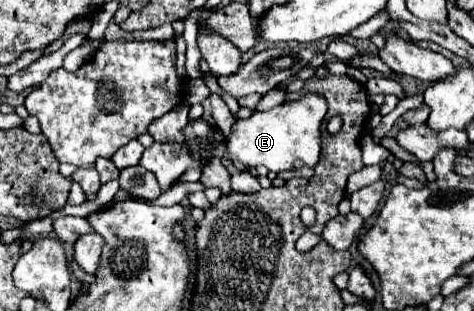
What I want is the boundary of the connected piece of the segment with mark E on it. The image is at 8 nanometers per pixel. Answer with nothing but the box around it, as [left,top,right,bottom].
[228,94,326,172]

